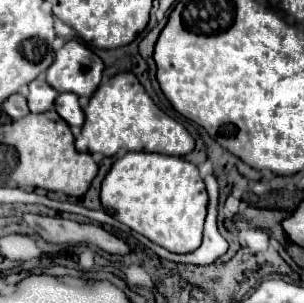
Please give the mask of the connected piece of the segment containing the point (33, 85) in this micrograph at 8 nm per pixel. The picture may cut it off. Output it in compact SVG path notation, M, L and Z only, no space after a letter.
M37 77L27 85L27 101L31 113L45 113L53 109L57 91L45 81L45 77Z

